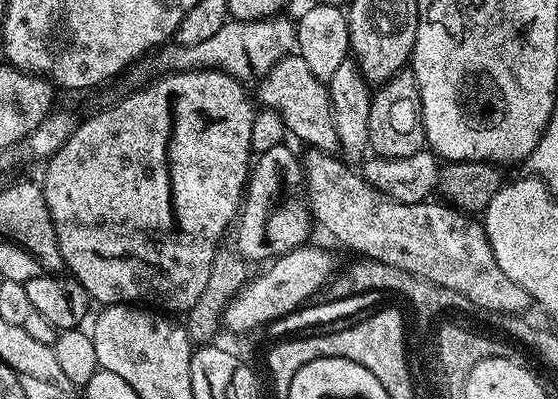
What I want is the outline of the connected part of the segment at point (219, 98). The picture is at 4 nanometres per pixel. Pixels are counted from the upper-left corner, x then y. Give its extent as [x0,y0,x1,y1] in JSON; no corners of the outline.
[40,68,256,314]

